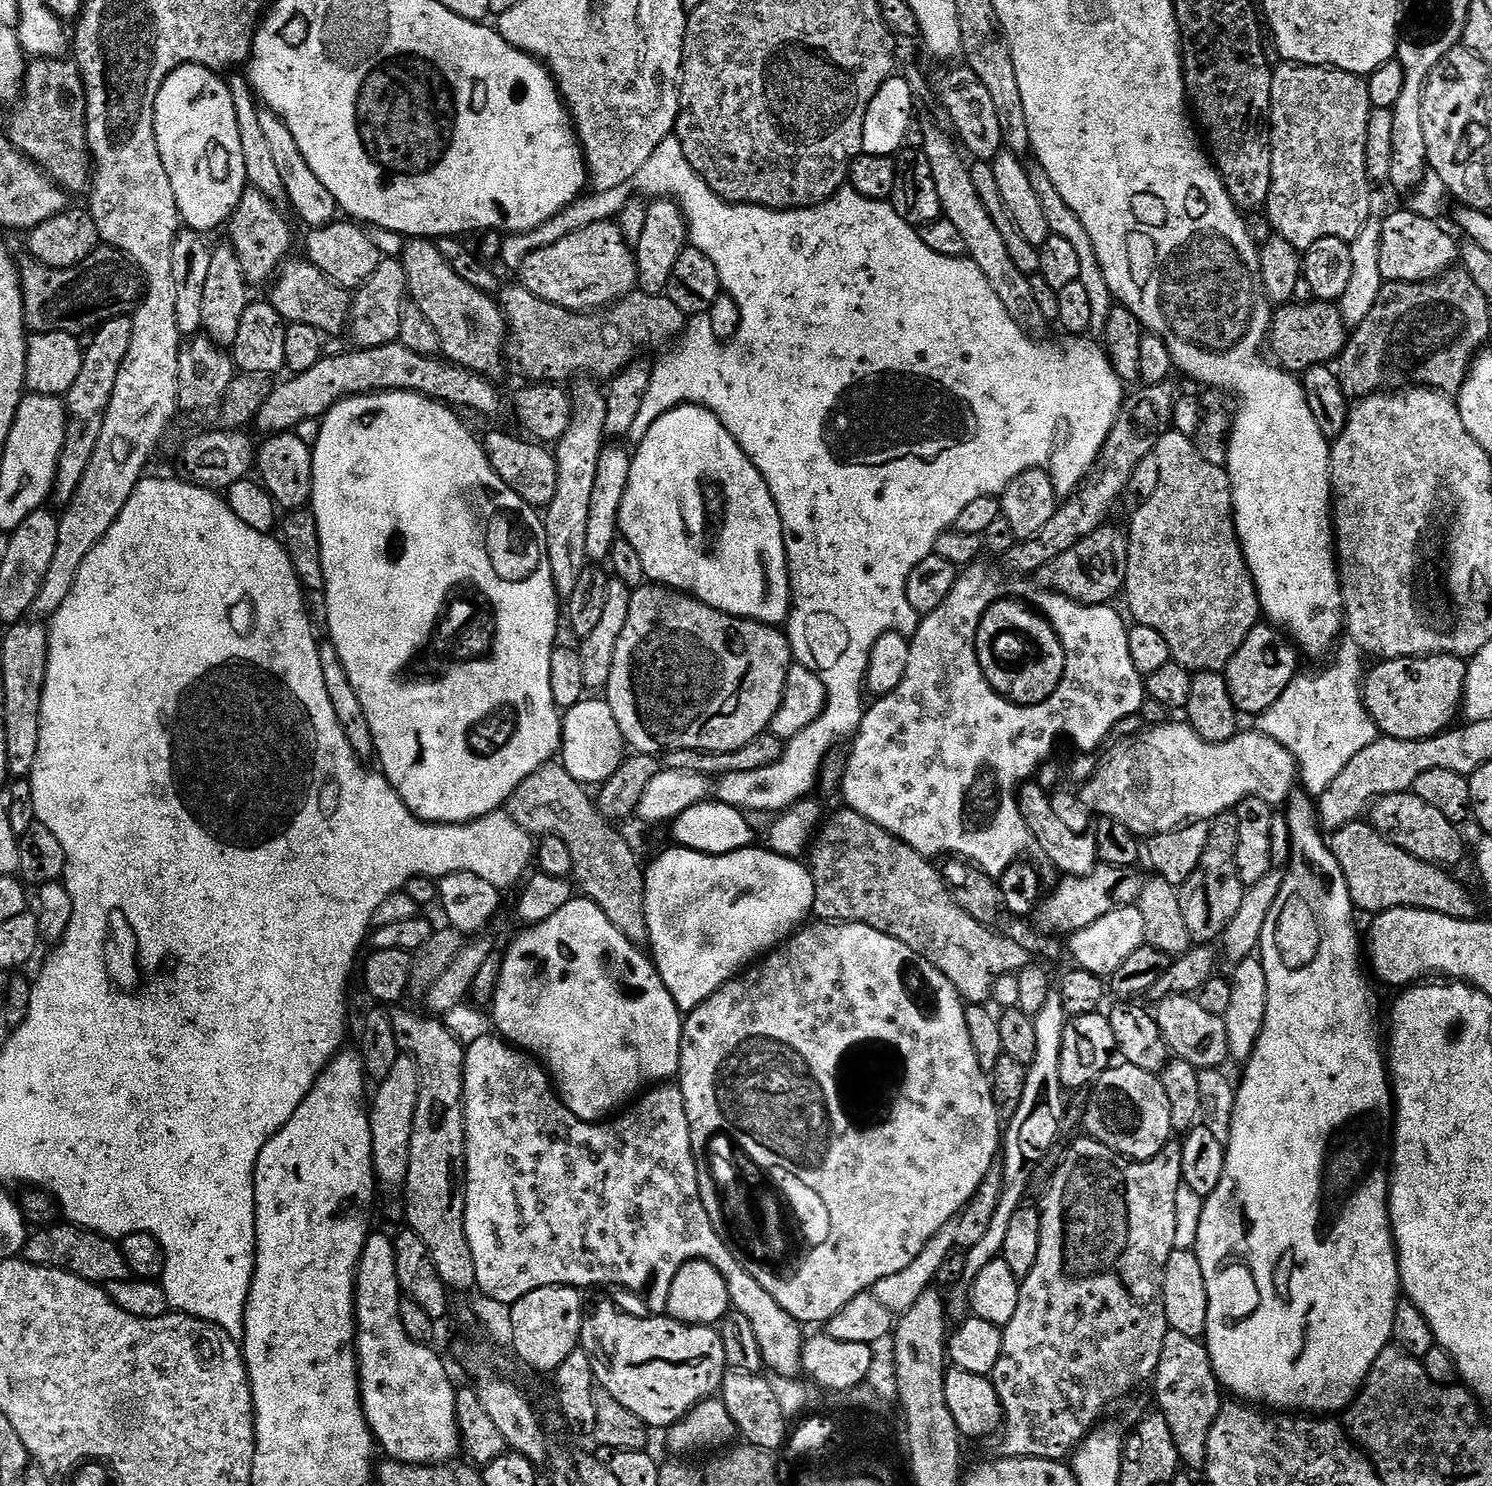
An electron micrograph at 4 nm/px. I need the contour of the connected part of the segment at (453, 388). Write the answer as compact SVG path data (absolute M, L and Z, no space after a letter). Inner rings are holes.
M398 342L373 348L356 348L351 351L340 352L337 356L325 354L310 370L289 375L287 377L289 380L284 380L281 384L277 383L268 400L258 410L254 428L264 432L263 434L290 432L296 430L299 424L306 422L307 419L320 420L340 400L347 400L349 396L367 396L370 392L416 392L419 396L428 396L431 400L438 400L453 409L469 408L480 416L492 416L500 408L500 392L492 385L493 381L489 377L453 364L451 360L440 356L414 354L414 350L406 350L406 346Z

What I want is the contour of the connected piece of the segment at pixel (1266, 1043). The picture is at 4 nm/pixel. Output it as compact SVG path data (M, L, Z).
M1303 790L1293 791L1286 801L1286 815L1292 831L1292 858L1286 868L1282 890L1278 890L1274 910L1270 910L1266 926L1262 926L1258 949L1258 959L1264 963L1268 987L1266 1022L1258 1038L1256 1053L1243 1067L1244 1077L1238 1080L1234 1122L1226 1145L1228 1153L1222 1182L1218 1182L1218 1190L1214 1190L1214 1194L1207 1196L1206 1206L1201 1210L1199 1243L1195 1253L1198 1262L1202 1262L1208 1295L1202 1342L1208 1348L1221 1389L1228 1391L1229 1388L1236 1395L1233 1397L1284 1414L1340 1414L1360 1393L1378 1354L1389 1347L1396 1305L1402 1296L1400 1263L1396 1257L1392 1219L1388 1213L1394 1147L1394 1093L1382 1036L1380 1040L1380 1000L1372 989L1373 981L1360 973L1360 964L1356 961L1356 955L1362 952L1362 936L1356 933L1357 913L1352 906L1342 866L1338 866L1338 858L1334 858L1329 841L1321 831L1313 797Z

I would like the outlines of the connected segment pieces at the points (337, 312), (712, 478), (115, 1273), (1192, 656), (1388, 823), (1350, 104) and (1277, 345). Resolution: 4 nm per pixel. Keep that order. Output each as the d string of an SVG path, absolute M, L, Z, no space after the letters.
M289 258L280 265L271 281L272 296L270 303L274 310L288 324L305 324L314 326L325 337L336 336L347 329L352 315L352 296L349 289L335 284L322 270L318 270L306 258Z
M679 404L674 410L662 414L654 426L642 438L635 449L630 466L630 482L626 486L626 494L622 494L622 506L618 510L619 535L642 554L642 566L646 566L648 580L675 588L678 592L686 592L696 597L706 606L714 610L722 610L731 616L740 616L743 620L757 620L760 624L780 626L788 619L792 611L792 583L788 577L788 555L784 545L784 527L778 514L778 506L774 502L774 494L770 494L770 486L766 486L766 478L758 474L754 462L738 446L738 442L722 426L722 422L713 412L697 404Z
M67 1222L49 1223L37 1230L29 1231L28 1240L24 1244L23 1259L34 1266L57 1268L88 1280L92 1284L106 1286L110 1282L129 1279L130 1265L124 1257L123 1247L109 1236L100 1236L76 1224Z
M1170 430L1160 437L1155 453L1158 458L1158 490L1150 494L1150 498L1139 505L1140 508L1132 516L1132 525L1127 525L1126 535L1128 537L1128 565L1126 566L1126 582L1122 593L1123 599L1128 599L1127 615L1135 623L1142 626L1150 626L1166 638L1166 646L1170 646L1170 654L1175 663L1181 664L1187 672L1223 672L1228 667L1230 658L1238 654L1238 646L1246 642L1246 634L1261 623L1262 613L1260 611L1260 599L1256 593L1256 587L1252 581L1250 570L1246 566L1244 551L1240 545L1240 539L1236 533L1236 523L1232 513L1232 487L1228 477L1227 467L1219 468L1211 462L1206 462L1202 454L1198 454L1195 439L1191 436L1184 436L1181 432Z
M1413 791L1390 794L1376 801L1370 809L1370 823L1378 834L1394 842L1394 846L1406 850L1406 854L1414 854L1414 858L1422 862L1454 870L1466 856L1459 827L1439 813L1430 802L1422 802L1422 798L1418 798Z
M1280 62L1272 70L1270 98L1272 185L1266 215L1273 233L1286 238L1297 250L1307 250L1318 238L1342 238L1351 242L1373 215L1374 186L1366 174L1366 130L1373 109L1367 79L1337 68Z
M1293 302L1277 307L1268 330L1267 347L1272 347L1275 363L1285 372L1303 374L1311 368L1331 365L1344 350L1350 335L1339 307L1332 302Z

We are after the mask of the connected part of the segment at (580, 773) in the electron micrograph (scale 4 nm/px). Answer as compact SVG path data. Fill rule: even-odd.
M585 698L565 711L561 725L560 762L567 773L580 784L585 786L603 784L618 770L625 755L624 735L605 699Z

